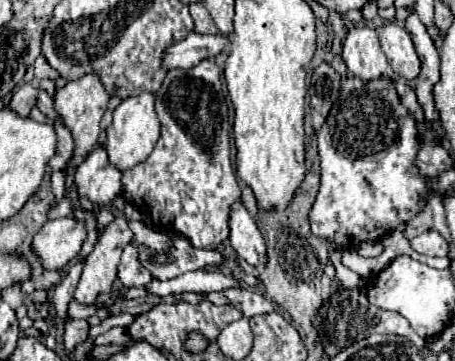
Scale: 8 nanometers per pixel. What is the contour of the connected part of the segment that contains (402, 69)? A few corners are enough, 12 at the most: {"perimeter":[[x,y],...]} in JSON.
{"perimeter":[[382,26],[382,46],[394,74],[414,80],[420,60],[410,32]]}

